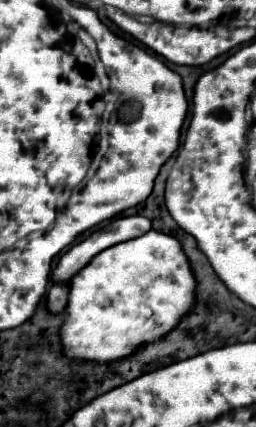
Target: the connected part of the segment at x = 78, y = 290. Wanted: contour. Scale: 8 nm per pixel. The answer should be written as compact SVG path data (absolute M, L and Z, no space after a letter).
M148 231L142 237L118 243L102 253L98 253L76 277L70 281L70 297L66 307L66 323L62 327L62 345L66 355L80 357L88 361L110 363L134 353L142 343L154 341L170 333L180 319L194 305L196 279L190 271L188 259L180 243L164 233Z

